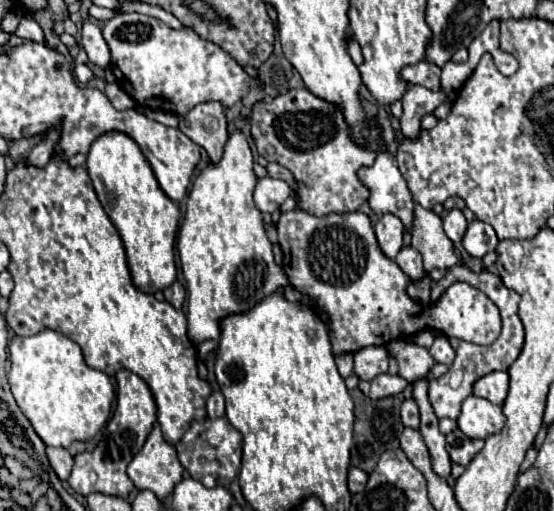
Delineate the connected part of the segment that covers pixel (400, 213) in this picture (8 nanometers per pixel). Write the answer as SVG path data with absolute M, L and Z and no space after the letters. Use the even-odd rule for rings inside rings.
M381 144L373 166L359 168L357 176L369 190L371 210L375 214L395 214L403 222L403 232L413 232L415 200L385 144ZM397 202L405 202L405 206L399 208Z

